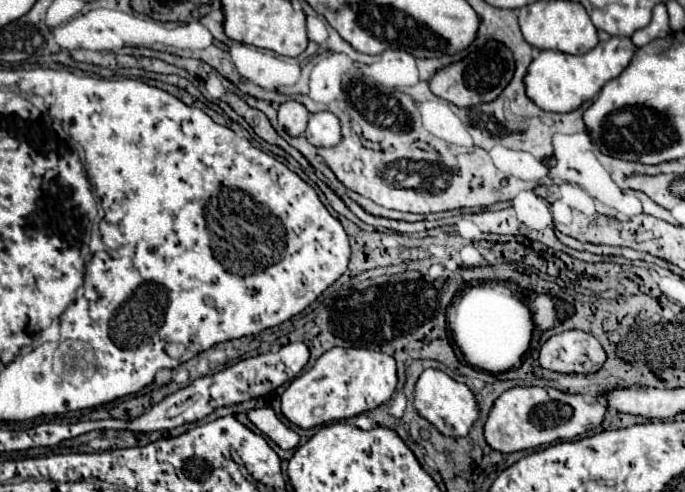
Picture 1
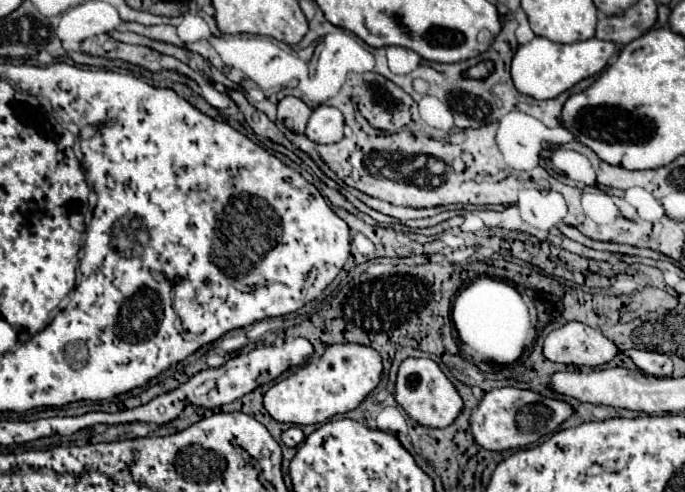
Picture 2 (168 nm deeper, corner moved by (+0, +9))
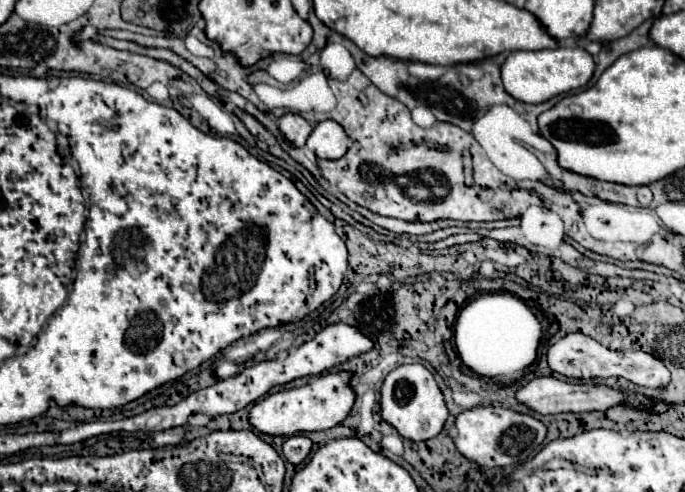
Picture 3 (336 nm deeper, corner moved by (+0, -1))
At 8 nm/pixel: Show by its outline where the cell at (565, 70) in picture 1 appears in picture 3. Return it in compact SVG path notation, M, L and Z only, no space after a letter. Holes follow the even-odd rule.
M561 46L555 50L539 50L539 52L511 52L501 64L501 80L505 90L521 102L539 104L557 94L569 92L573 88L585 86L595 70L593 58L583 48Z

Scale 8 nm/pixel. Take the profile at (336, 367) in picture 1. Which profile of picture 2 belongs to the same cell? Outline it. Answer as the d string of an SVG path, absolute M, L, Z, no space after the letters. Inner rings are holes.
M333 344L325 354L303 368L297 368L289 378L271 386L265 394L267 412L285 424L323 424L337 414L357 408L381 382L383 360L381 354L363 344Z

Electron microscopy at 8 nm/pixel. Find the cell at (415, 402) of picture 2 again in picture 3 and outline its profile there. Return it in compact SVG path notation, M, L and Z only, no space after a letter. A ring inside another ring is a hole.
M403 364L393 372L389 372L381 386L379 406L381 406L381 418L387 424L391 424L403 438L413 442L435 438L449 416L443 394L433 374L423 364Z

